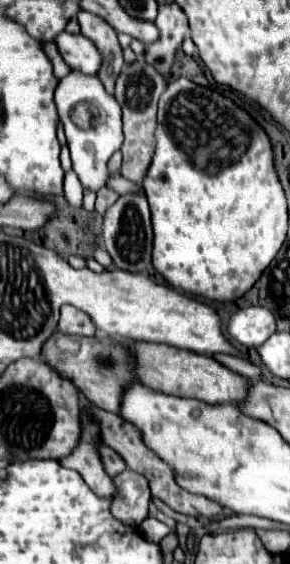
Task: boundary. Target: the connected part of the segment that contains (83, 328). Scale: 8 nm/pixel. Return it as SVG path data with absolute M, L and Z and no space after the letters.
M74 306L62 308L58 330L64 334L80 334L80 336L92 336L96 332L92 320L88 316L84 316L84 312L80 312Z

